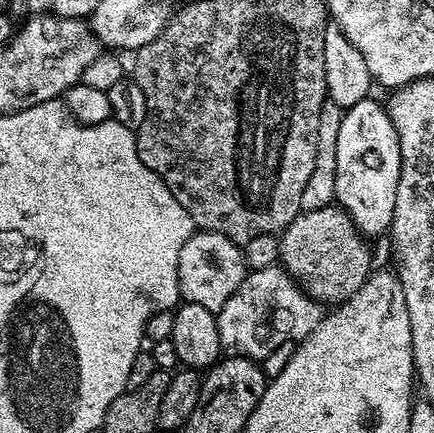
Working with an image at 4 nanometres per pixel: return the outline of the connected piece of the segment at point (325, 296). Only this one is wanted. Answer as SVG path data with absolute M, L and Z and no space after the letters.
M335 203L318 211L301 211L279 234L279 238L279 264L296 279L296 284L304 292L325 306L335 307L350 299L373 272L369 242L347 211Z

